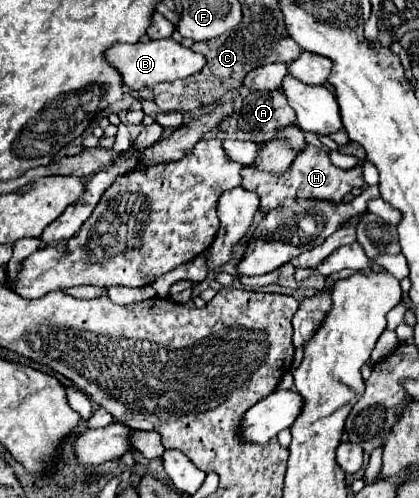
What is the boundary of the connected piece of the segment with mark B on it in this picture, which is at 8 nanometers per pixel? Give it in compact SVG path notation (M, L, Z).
M158 39L148 43L134 43L134 45L114 45L106 51L106 59L122 73L124 83L130 89L152 89L158 83L164 81L176 81L186 79L194 73L200 73L206 65L206 57L202 53L194 53L192 49L184 47L182 43L176 43L174 39Z

